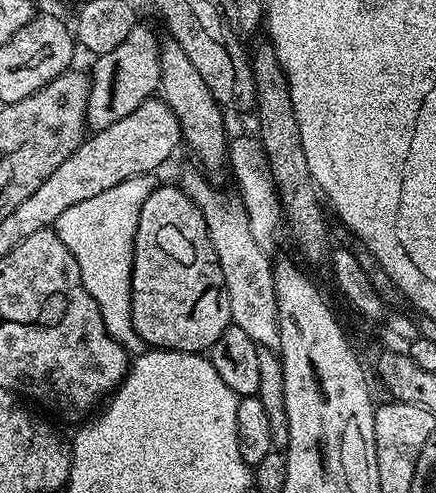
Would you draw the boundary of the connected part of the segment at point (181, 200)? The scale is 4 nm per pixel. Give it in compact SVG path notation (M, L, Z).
M155 185L140 208L132 270L132 328L147 347L209 352L229 326L230 297L200 208L181 185Z

